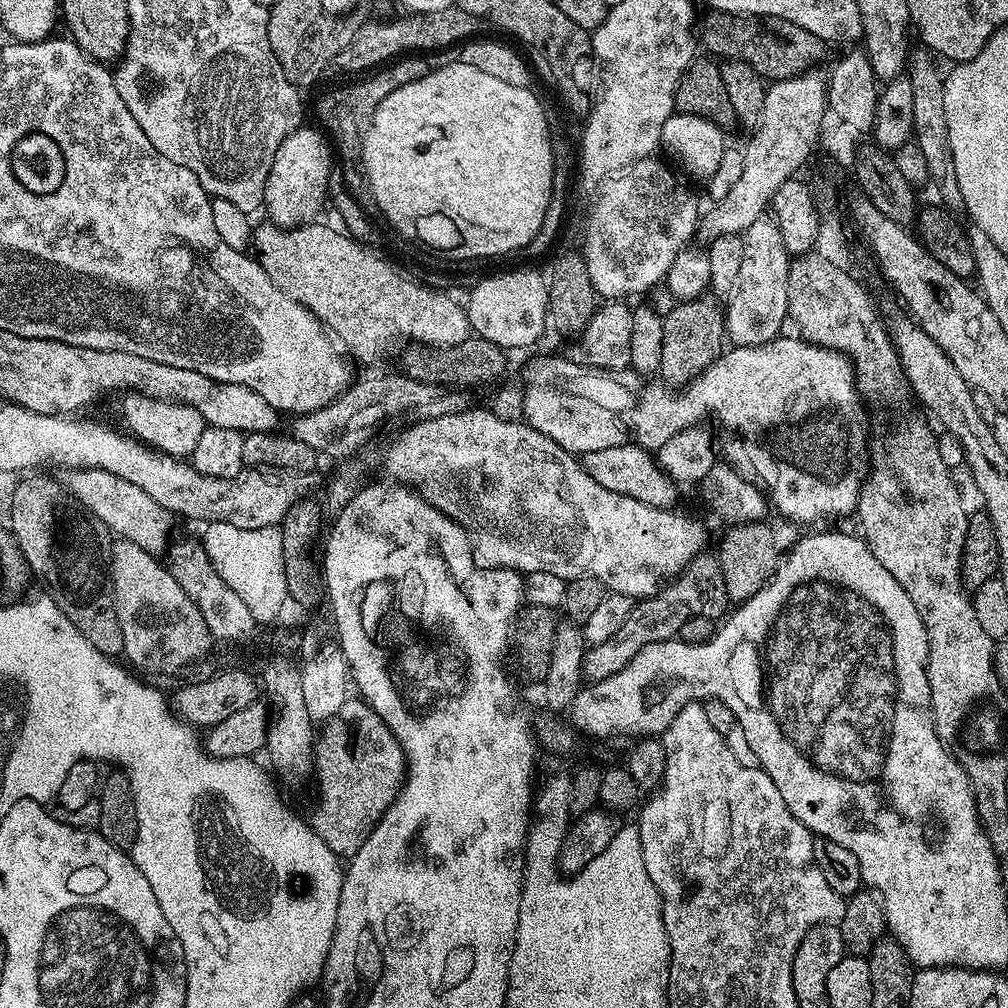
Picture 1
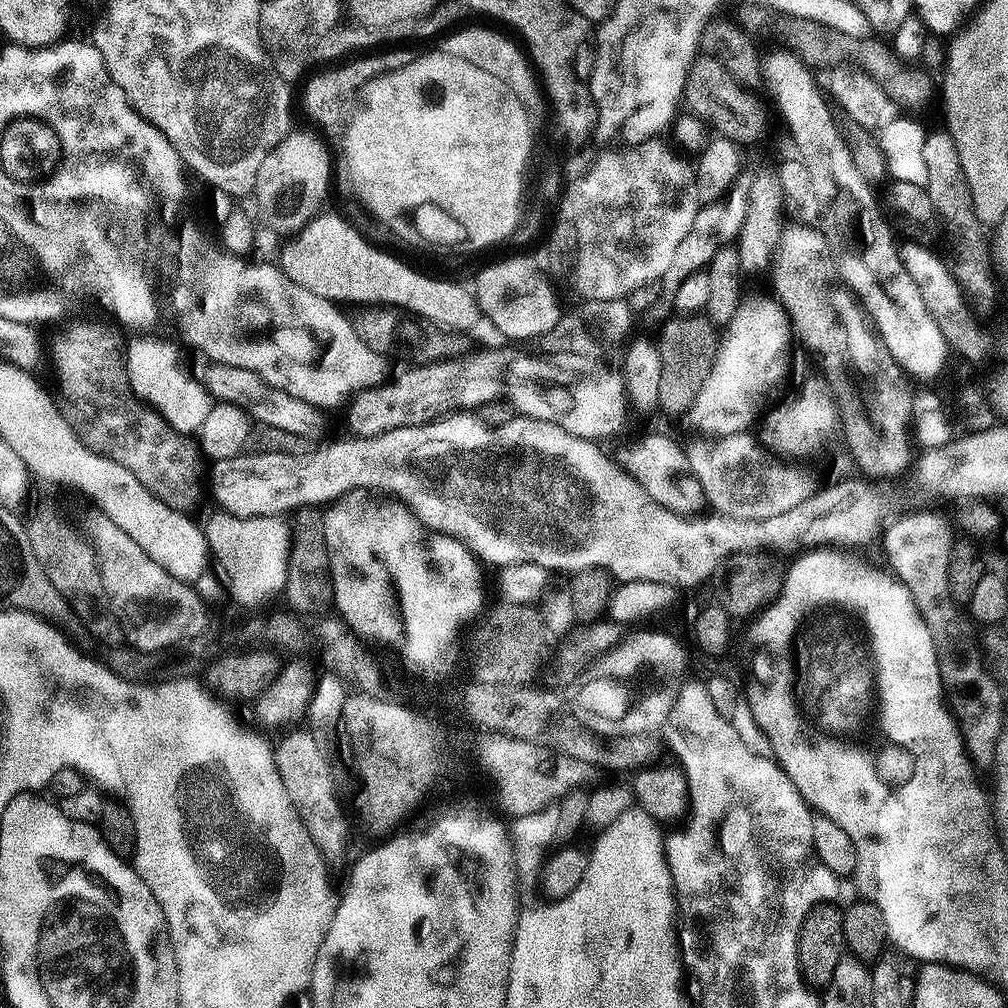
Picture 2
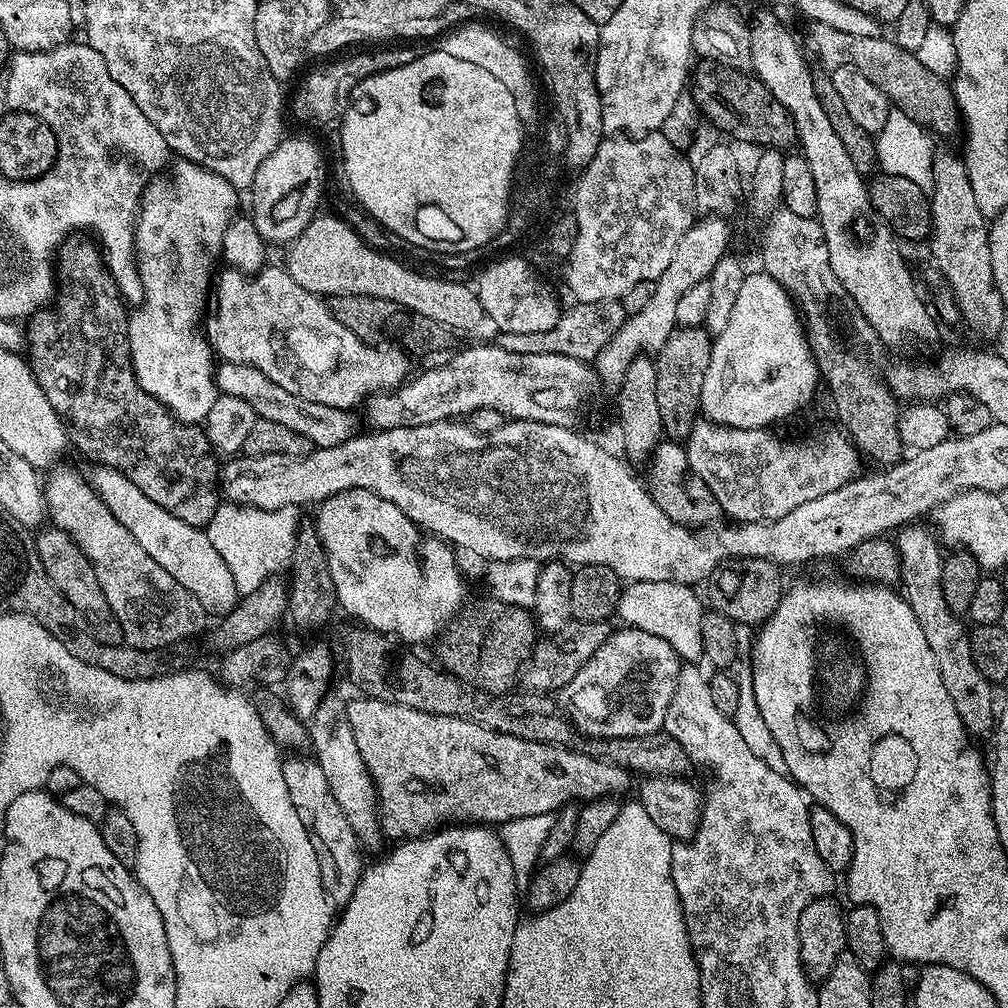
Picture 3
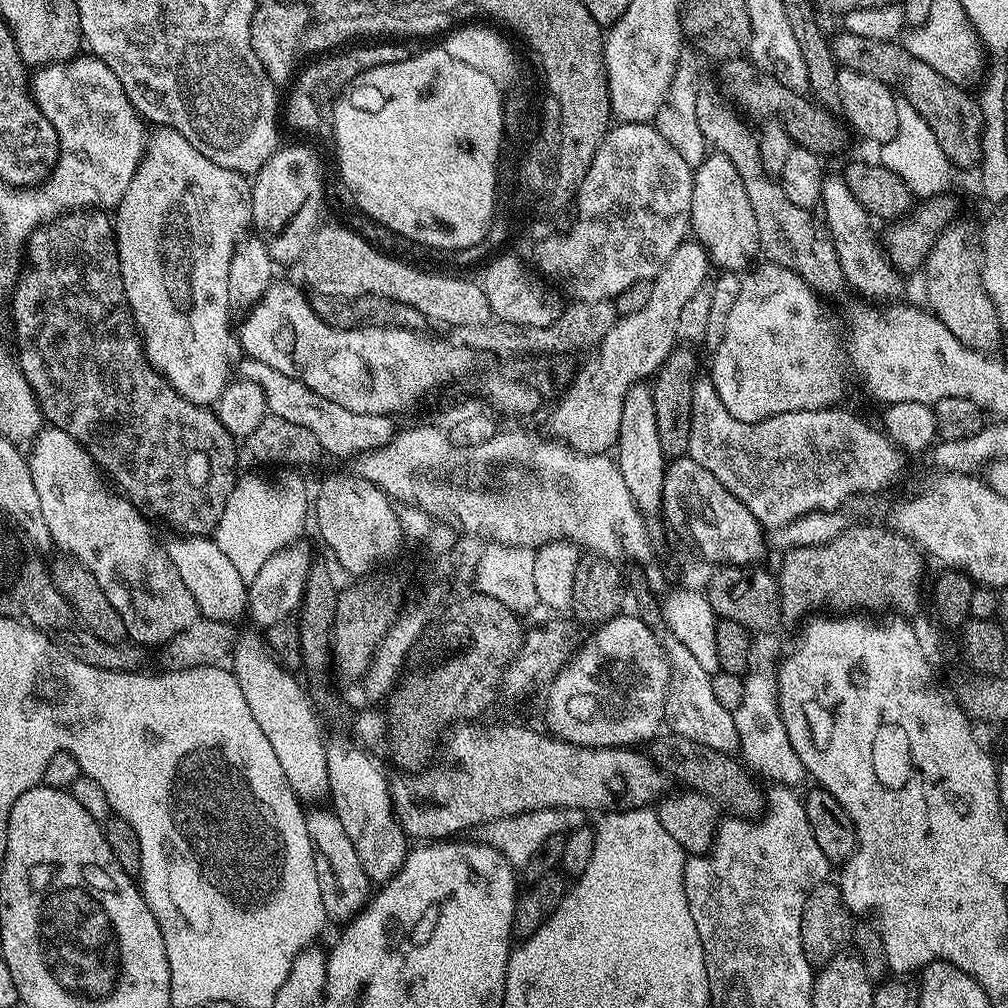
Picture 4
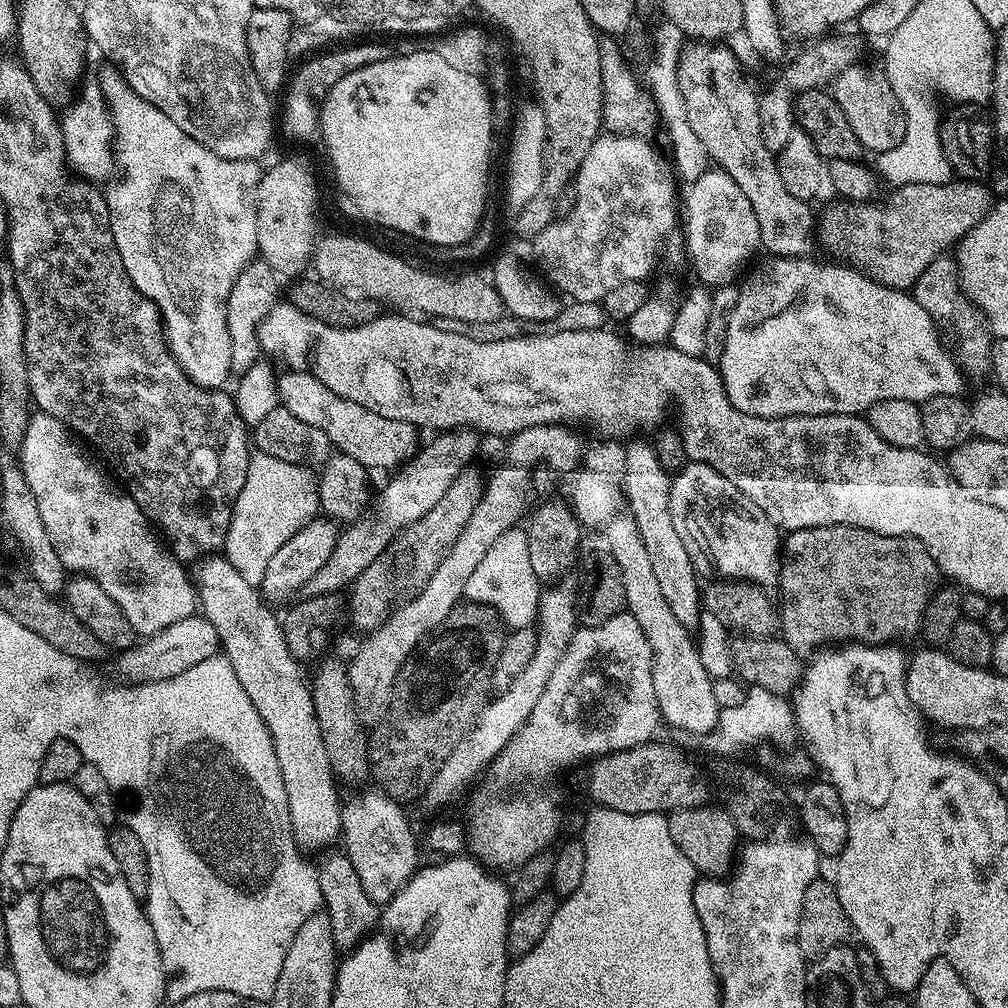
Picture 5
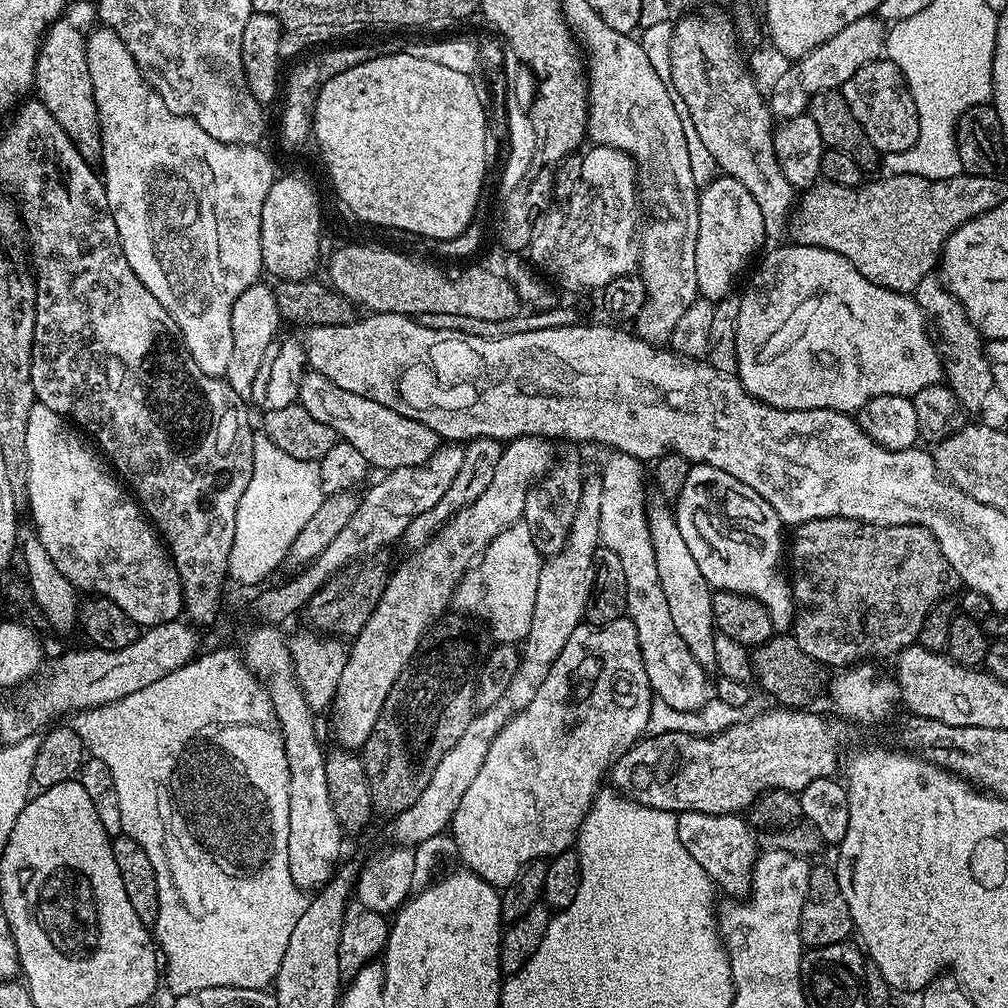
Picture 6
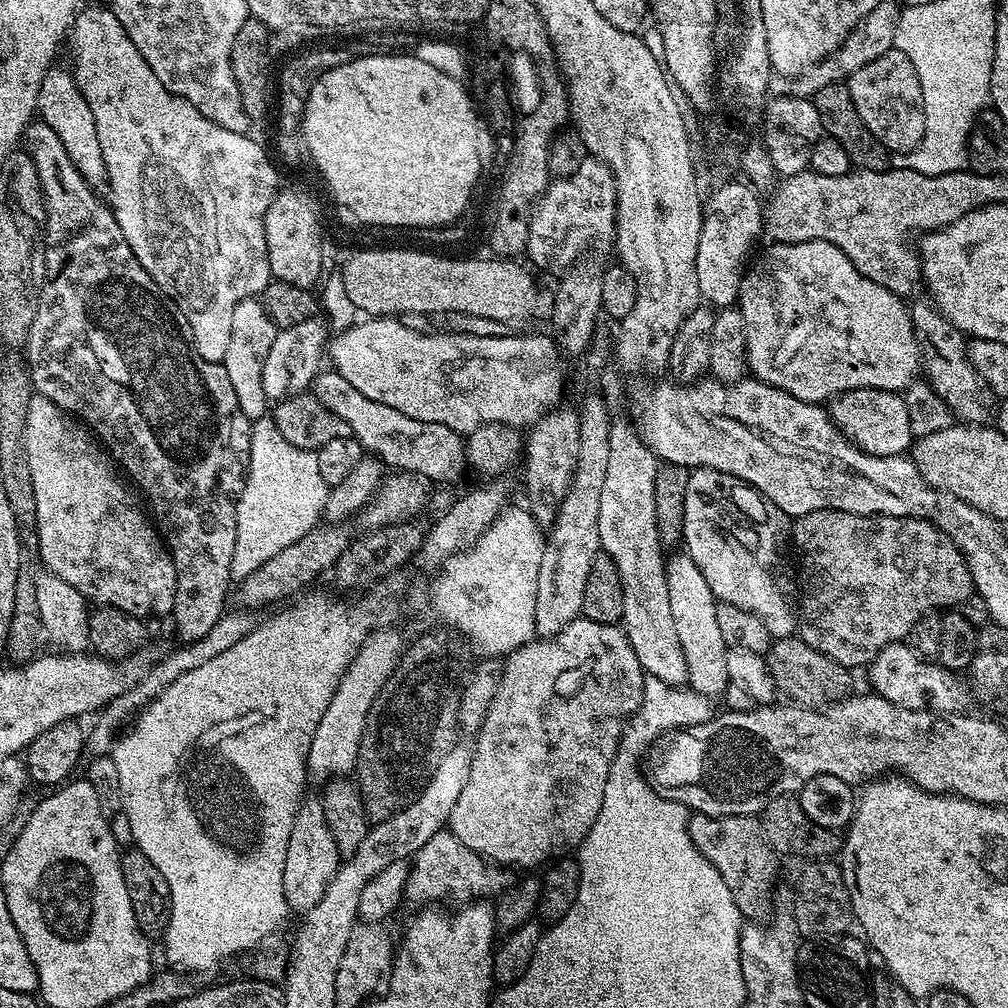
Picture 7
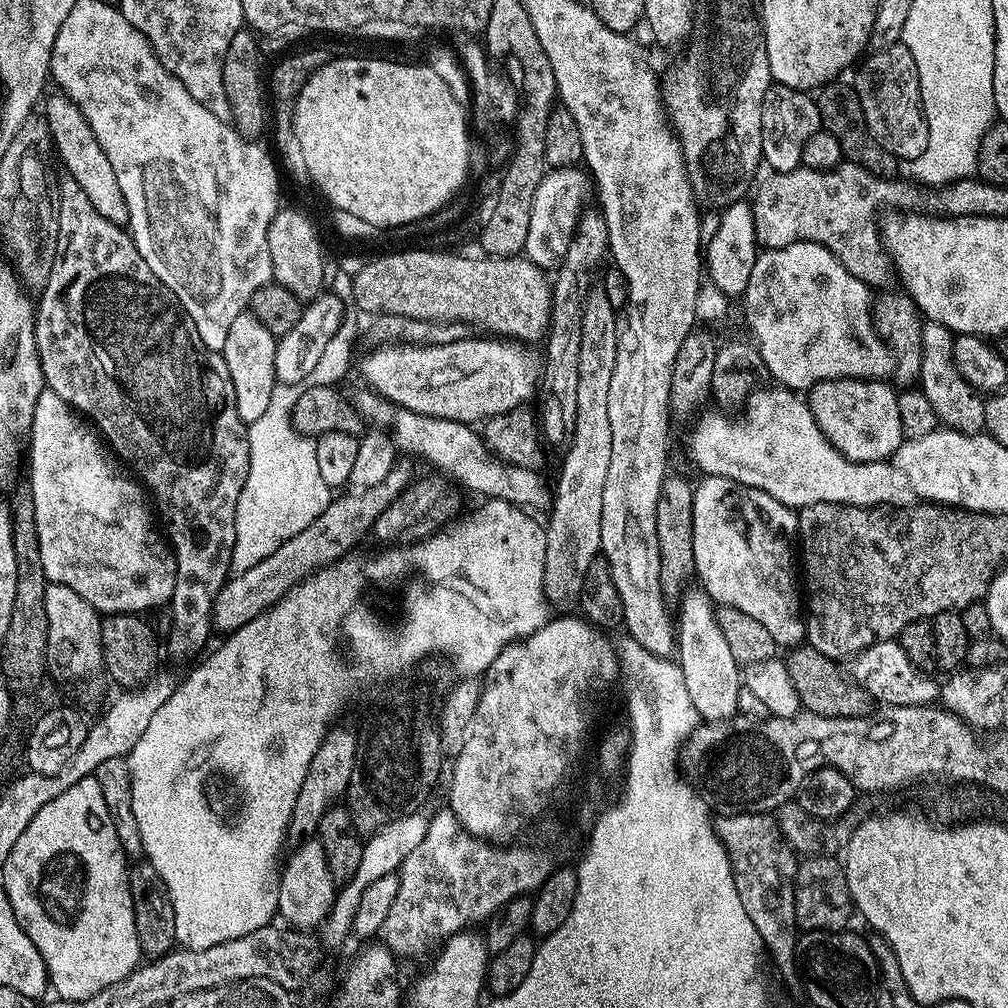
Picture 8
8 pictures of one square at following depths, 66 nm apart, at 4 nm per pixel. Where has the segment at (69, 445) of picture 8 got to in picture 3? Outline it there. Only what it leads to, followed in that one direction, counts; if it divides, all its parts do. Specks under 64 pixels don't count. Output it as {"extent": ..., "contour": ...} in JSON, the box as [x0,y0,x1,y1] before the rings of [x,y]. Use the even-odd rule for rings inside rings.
{"extent":[44,468,210,650],"contour":[[[58,468],[47,473],[44,484],[47,515],[94,566],[98,586],[102,586],[102,594],[106,594],[106,602],[110,602],[110,610],[114,610],[122,626],[124,643],[142,650],[171,648],[179,645],[179,640],[188,640],[200,631],[203,633],[209,627],[210,614],[202,602],[198,602],[182,582],[166,574],[166,570],[138,546],[134,534],[118,522],[85,477],[83,480],[72,468]]]}

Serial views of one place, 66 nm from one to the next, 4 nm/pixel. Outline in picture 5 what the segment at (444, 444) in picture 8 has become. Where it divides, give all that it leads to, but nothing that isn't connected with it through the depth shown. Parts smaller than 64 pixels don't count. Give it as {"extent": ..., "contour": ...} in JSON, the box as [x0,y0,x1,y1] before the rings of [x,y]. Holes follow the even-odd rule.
{"extent":[278,370,417,470],"contour":[[[288,370],[285,373],[285,376],[283,373],[278,380],[280,404],[286,410],[290,410],[294,418],[302,418],[302,422],[318,426],[318,430],[322,430],[322,434],[330,438],[337,453],[354,458],[363,468],[369,470],[392,467],[395,469],[417,453],[416,425],[410,422],[398,422],[394,418],[382,418],[382,414],[366,410],[366,406],[358,406],[358,402],[350,402],[334,394],[334,390],[322,386],[322,382],[318,382],[318,378],[314,378],[309,372]]]}

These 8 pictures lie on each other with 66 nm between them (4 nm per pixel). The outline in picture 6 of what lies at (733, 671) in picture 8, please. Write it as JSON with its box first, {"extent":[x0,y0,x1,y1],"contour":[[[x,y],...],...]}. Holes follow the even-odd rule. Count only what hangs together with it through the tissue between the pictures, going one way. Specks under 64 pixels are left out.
{"extent":[647,499,718,666],"contour":[[[655,499],[647,501],[648,525],[654,546],[654,563],[658,566],[658,582],[662,584],[662,594],[666,594],[666,602],[670,606],[670,619],[674,621],[678,634],[682,634],[682,642],[686,642],[690,654],[694,654],[698,663],[705,666],[715,665],[714,642],[718,633],[712,623],[714,589],[706,582],[706,578],[702,578],[698,562],[694,562],[686,541],[682,539],[682,530],[678,530],[675,511],[663,499]]]}

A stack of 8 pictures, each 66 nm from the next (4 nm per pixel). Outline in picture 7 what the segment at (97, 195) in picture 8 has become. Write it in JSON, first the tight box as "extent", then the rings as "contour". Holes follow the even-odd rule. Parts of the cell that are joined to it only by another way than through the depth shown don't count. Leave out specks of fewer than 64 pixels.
{"extent":[36,66,108,189],"contour":[[[52,66],[49,68],[46,76],[42,78],[42,86],[38,89],[36,111],[42,123],[50,126],[54,134],[58,134],[78,174],[82,174],[82,178],[92,188],[103,189],[108,183],[106,158],[102,158],[102,146],[98,146],[98,130],[94,127],[94,113],[91,112],[90,105],[86,103],[82,90],[78,90],[76,80],[67,67]]]}

